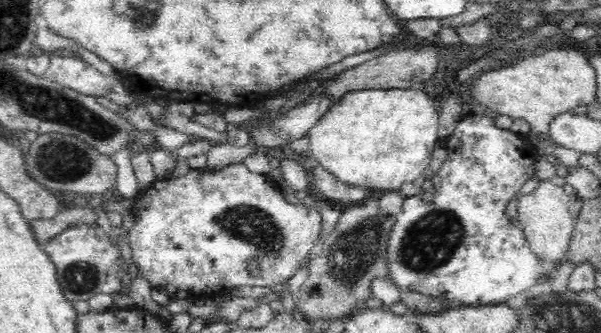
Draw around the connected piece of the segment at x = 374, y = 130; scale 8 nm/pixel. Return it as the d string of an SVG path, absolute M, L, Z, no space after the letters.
M420 87L411 89L363 89L342 96L308 130L312 156L332 176L345 184L365 190L379 189L399 192L405 183L413 183L429 168L433 150L441 144L437 122L439 112L433 100Z

